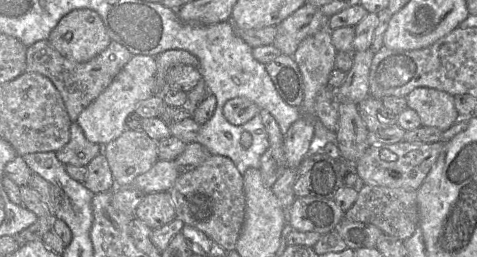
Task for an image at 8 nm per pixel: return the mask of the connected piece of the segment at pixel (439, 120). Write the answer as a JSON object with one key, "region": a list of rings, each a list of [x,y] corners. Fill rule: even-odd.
{"region":[[[420,87],[405,98],[408,108],[419,115],[422,126],[446,131],[460,119],[454,105],[454,96],[447,92]]]}

